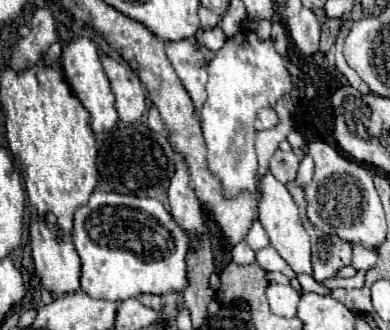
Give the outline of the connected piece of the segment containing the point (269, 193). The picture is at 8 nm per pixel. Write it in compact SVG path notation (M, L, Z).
M270 172L264 174L262 178L262 198L258 202L258 220L262 222L262 226L266 228L272 246L276 248L276 252L288 262L288 266L296 272L296 274L310 274L312 276L312 260L310 260L310 236L306 232L306 228L302 226L300 220L300 212L298 206L294 204L292 196L288 194L286 186L280 184Z

